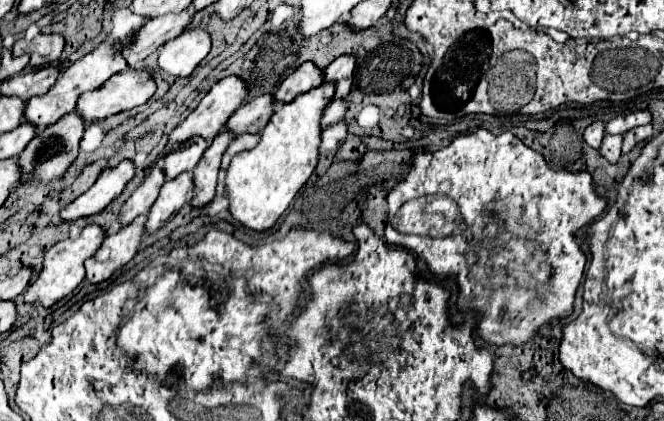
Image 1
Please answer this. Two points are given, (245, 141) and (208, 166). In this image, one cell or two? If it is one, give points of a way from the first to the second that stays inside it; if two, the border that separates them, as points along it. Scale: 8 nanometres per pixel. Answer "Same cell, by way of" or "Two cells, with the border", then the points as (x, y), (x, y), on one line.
Two cells, with the border (220, 169), (223, 154), (225, 153), (225, 150), (229, 147), (229, 144), (231, 143), (231, 140), (233, 140), (234, 136)

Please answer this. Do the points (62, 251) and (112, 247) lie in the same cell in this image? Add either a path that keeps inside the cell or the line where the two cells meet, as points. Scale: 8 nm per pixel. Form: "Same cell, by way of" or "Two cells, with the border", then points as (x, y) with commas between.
Two cells, with the border (85, 281), (84, 263), (92, 255), (96, 254), (96, 251), (104, 242), (104, 238)

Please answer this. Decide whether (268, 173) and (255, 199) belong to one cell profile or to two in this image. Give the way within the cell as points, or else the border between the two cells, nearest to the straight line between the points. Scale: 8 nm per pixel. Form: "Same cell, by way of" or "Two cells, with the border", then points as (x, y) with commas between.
Same cell, by way of (264, 187)

